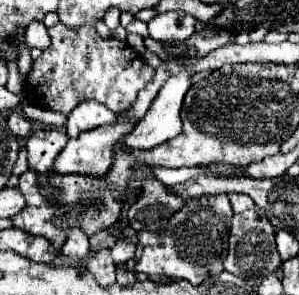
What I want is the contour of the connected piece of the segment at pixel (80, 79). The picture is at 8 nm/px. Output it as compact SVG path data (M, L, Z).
M60 22L48 28L52 44L44 50L44 54L32 62L32 70L26 76L24 94L34 100L32 104L54 110L68 116L80 102L96 100L106 108L120 114L126 112L136 94L152 80L154 70L146 64L146 60L128 46L126 40L118 38L102 38L94 26L82 26L82 30L70 30Z

